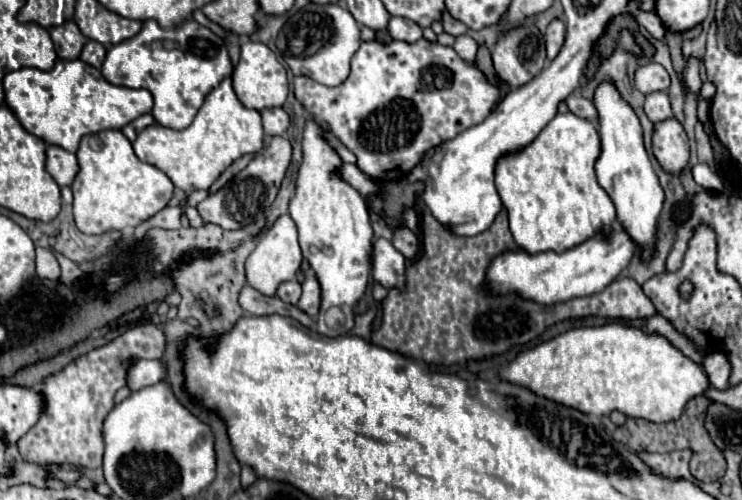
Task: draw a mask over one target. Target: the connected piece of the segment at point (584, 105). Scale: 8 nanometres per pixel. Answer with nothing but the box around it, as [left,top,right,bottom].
[565,93,597,121]

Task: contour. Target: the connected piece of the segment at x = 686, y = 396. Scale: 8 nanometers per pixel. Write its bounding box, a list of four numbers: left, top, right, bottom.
[499,323,711,423]

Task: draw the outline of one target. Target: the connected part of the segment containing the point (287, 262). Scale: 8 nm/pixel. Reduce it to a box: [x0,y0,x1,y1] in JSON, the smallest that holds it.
[245,215,303,295]

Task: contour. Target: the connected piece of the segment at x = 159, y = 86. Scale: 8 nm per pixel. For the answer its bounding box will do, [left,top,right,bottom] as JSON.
[101,19,233,129]

